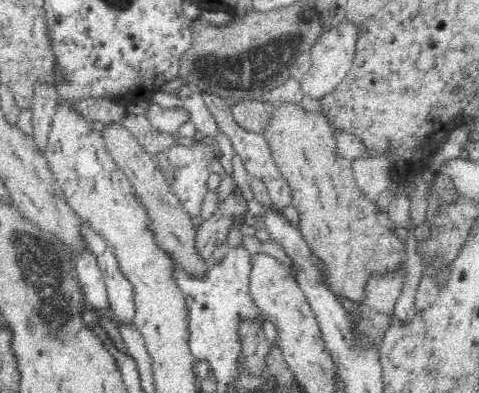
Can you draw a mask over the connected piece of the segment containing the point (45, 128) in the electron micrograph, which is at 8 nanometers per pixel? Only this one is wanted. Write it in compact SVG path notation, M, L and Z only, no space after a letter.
M39 83L34 87L34 97L31 103L33 139L37 148L44 153L46 139L50 130L50 125L54 116L54 111L58 106L57 88L55 85Z

